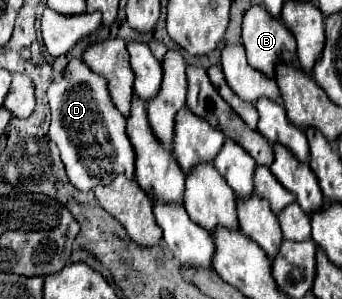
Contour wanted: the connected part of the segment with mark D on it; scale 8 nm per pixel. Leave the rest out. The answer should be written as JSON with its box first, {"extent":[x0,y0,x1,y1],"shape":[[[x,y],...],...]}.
{"extent":[48,59,136,193],"shape":[[[72,59],[62,77],[50,85],[48,99],[52,109],[48,137],[58,145],[68,181],[78,191],[86,193],[98,185],[108,185],[116,175],[134,179],[136,153],[126,133],[126,119],[114,109],[102,77],[90,73],[82,59]]]}

